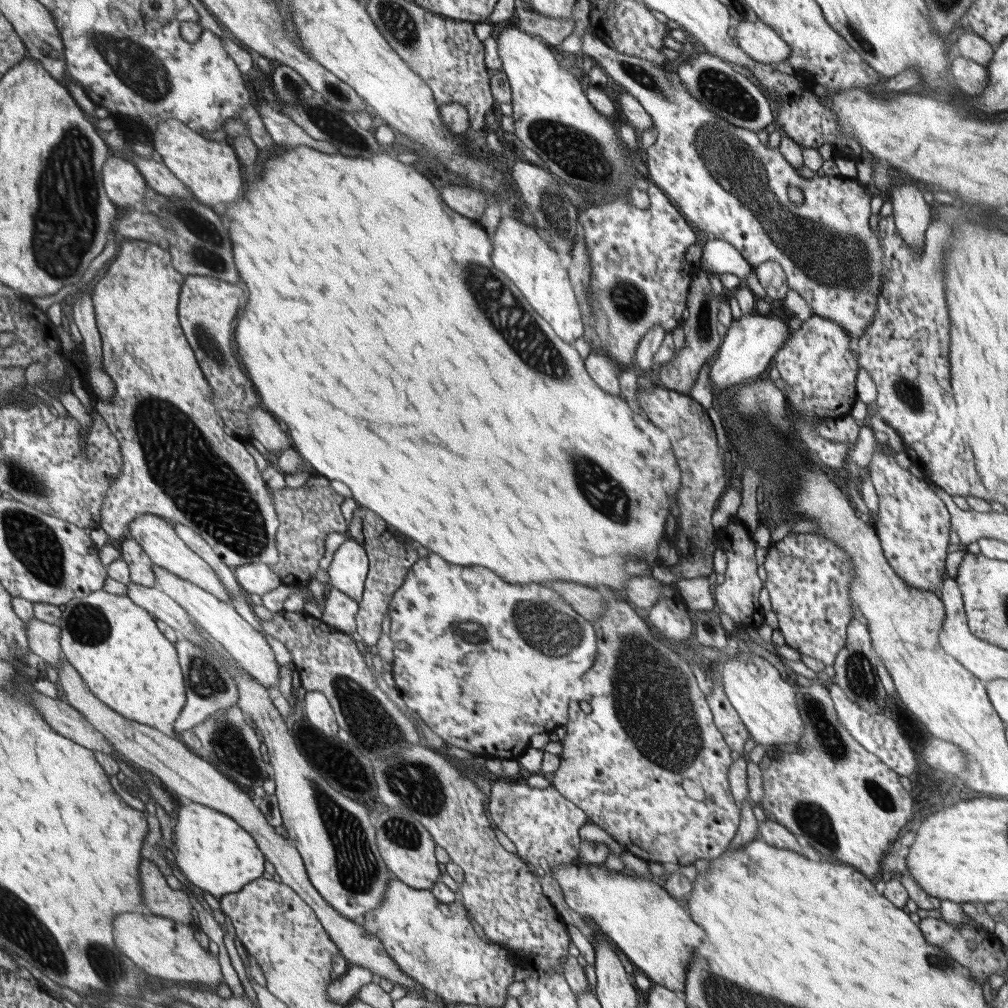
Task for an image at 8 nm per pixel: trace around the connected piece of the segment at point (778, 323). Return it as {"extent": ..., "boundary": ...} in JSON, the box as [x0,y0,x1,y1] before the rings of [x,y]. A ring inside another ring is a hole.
{"extent":[709,313,792,390],"boundary":[[[753,313],[743,315],[740,319],[733,319],[711,363],[709,377],[712,386],[724,390],[736,384],[759,379],[774,360],[775,354],[786,344],[790,334],[792,334],[790,327],[777,316],[769,318]]]}

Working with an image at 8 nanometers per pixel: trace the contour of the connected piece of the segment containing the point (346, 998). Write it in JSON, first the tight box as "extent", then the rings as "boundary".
{"extent":[328,965,372,1004],"boundary":[[[354,965],[346,971],[342,979],[336,980],[329,984],[328,994],[332,1001],[336,1003],[348,1004],[357,998],[357,994],[365,984],[372,982],[371,970]]]}

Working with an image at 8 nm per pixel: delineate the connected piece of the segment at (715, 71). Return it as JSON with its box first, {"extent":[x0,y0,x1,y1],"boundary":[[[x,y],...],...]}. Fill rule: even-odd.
{"extent":[677,52,776,132],"boundary":[[[694,52],[691,60],[679,65],[677,75],[680,77],[681,83],[690,91],[692,98],[696,98],[711,112],[725,118],[735,127],[757,132],[776,121],[772,102],[768,102],[760,89],[746,76],[735,72],[726,61],[713,54]]]}

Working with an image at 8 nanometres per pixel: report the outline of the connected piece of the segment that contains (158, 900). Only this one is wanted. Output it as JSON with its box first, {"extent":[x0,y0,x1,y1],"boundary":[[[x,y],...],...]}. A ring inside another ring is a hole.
{"extent":[140,859,198,925],"boundary":[[[144,859],[140,870],[142,870],[143,903],[145,904],[145,910],[149,914],[178,921],[184,925],[198,925],[198,912],[194,912],[190,897],[183,891],[172,889],[166,881],[166,876],[160,872],[158,866],[153,861]]]}

